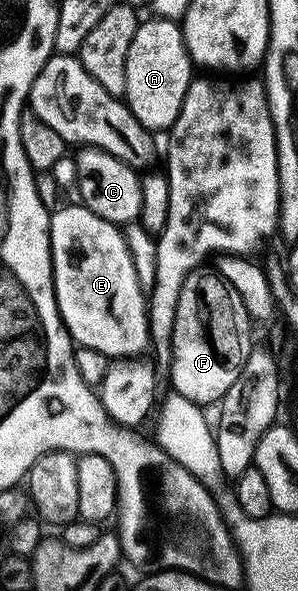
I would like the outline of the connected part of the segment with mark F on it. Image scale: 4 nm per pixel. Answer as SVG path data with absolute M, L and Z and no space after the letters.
M200 268L190 274L181 288L181 296L177 300L177 316L171 333L171 381L174 393L185 396L190 402L208 404L224 391L227 391L246 364L251 342L253 321L247 314L245 304L234 287L219 274L210 274L207 268Z

